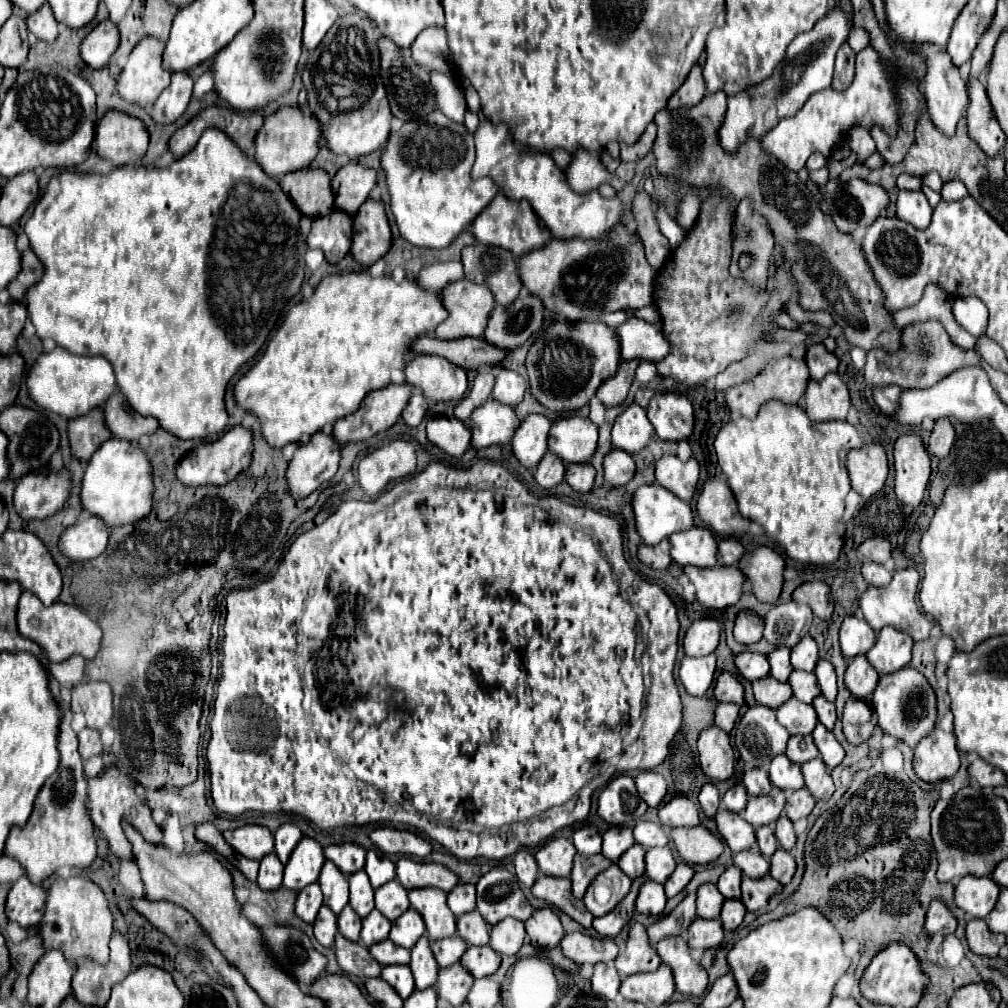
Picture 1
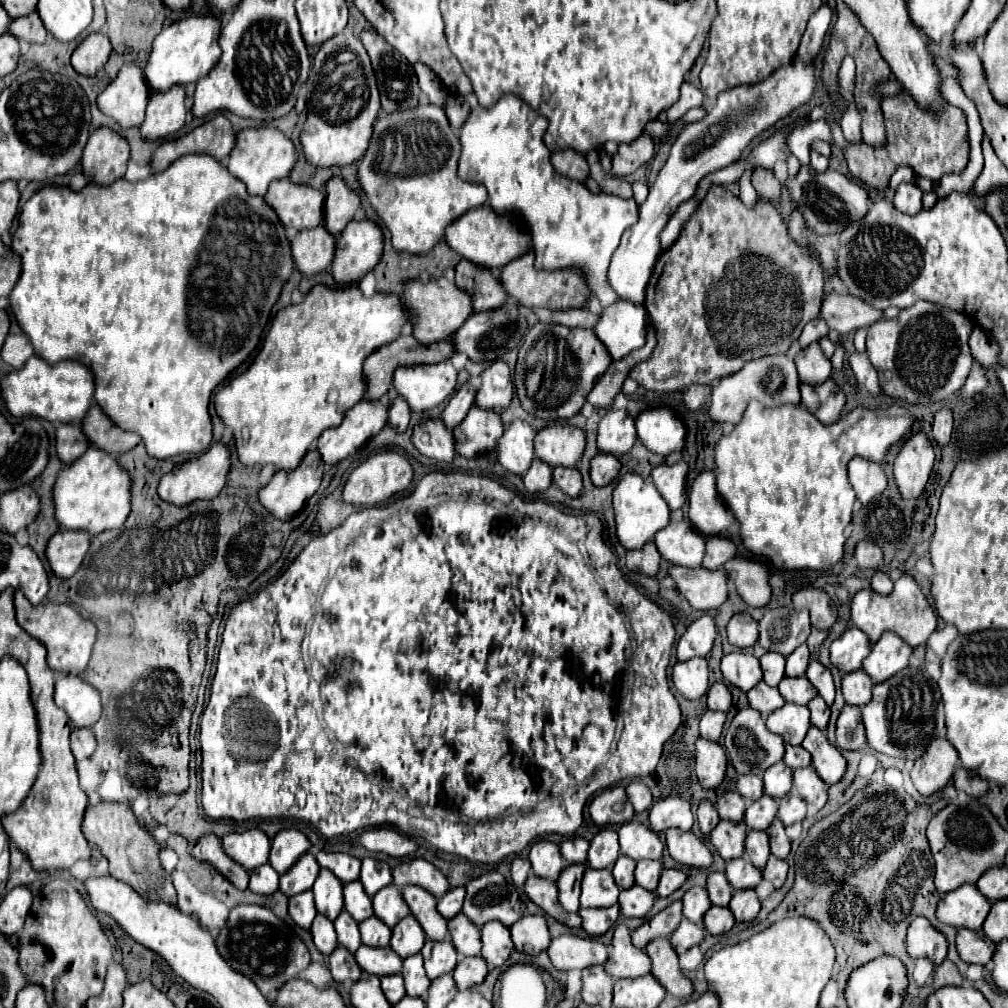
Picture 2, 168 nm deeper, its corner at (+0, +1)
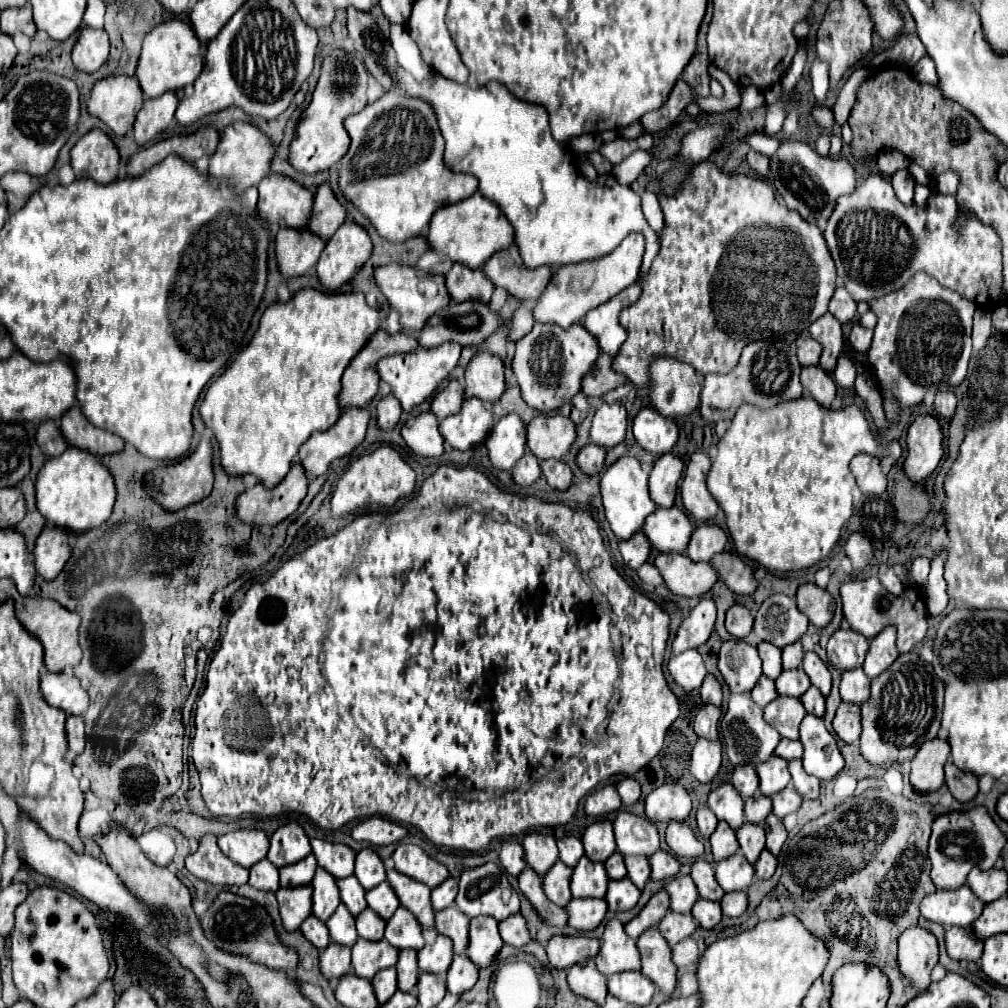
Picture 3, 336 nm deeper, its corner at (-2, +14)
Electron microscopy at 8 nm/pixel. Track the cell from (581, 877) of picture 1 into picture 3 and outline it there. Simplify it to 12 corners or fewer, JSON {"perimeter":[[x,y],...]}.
{"perimeter":[[560,860],[544,874],[544,894],[566,906],[572,868]]}

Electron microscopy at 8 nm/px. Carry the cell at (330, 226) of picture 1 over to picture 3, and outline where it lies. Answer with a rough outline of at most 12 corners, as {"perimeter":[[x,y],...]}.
{"perimeter":[[304,230],[276,232],[276,264],[290,280],[316,266],[324,242]]}

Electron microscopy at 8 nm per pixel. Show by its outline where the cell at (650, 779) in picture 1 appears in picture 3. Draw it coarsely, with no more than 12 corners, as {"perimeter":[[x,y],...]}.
{"perimeter":[[634,778],[616,784],[624,806],[640,798],[640,784]]}

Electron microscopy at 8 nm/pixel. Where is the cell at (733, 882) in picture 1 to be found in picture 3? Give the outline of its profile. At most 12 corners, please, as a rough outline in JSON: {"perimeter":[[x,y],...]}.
{"perimeter":[[698,858],[690,876],[700,898],[718,902],[724,896],[716,884],[714,866]]}

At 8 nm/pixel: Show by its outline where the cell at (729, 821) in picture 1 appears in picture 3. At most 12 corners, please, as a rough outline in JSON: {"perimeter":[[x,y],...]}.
{"perimeter":[[726,822],[710,836],[714,862],[738,852],[736,834]]}

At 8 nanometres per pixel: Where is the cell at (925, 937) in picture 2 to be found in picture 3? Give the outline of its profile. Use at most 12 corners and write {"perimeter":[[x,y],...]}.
{"perimeter":[[920,928],[898,938],[898,968],[916,992],[930,986],[936,938]]}

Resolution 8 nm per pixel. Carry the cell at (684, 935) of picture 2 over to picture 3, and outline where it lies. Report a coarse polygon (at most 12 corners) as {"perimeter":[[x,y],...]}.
{"perimeter":[[668,912],[658,930],[670,946],[694,934],[690,914]]}

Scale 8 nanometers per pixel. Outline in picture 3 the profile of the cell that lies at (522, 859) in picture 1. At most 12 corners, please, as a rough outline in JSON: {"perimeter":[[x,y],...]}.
{"perimeter":[[504,840],[500,862],[508,874],[526,868],[524,848],[516,840]]}

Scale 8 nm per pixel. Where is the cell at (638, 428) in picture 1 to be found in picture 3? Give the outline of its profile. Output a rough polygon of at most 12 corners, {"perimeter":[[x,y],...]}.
{"perimeter":[[604,402],[594,414],[590,440],[610,450],[628,426],[620,402]]}

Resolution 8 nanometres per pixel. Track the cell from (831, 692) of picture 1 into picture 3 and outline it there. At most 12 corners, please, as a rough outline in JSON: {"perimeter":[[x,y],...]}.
{"perimeter":[[806,652],[802,668],[812,686],[828,696],[832,686],[826,664]]}

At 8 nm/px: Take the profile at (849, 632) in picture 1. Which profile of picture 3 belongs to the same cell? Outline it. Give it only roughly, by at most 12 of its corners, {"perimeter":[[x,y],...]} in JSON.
{"perimeter":[[838,628],[826,646],[840,672],[860,668],[868,640]]}

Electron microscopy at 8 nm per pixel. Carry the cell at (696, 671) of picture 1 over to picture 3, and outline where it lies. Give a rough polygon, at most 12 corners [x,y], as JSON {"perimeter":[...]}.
{"perimeter":[[698,650],[668,660],[672,680],[684,690],[700,688],[706,668]]}

